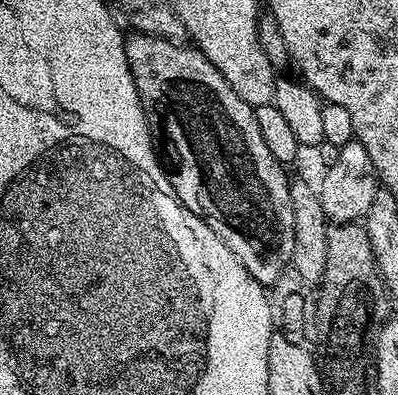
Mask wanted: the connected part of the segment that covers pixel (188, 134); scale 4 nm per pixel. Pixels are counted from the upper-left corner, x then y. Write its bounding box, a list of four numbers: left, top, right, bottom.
[124,33,294,289]

